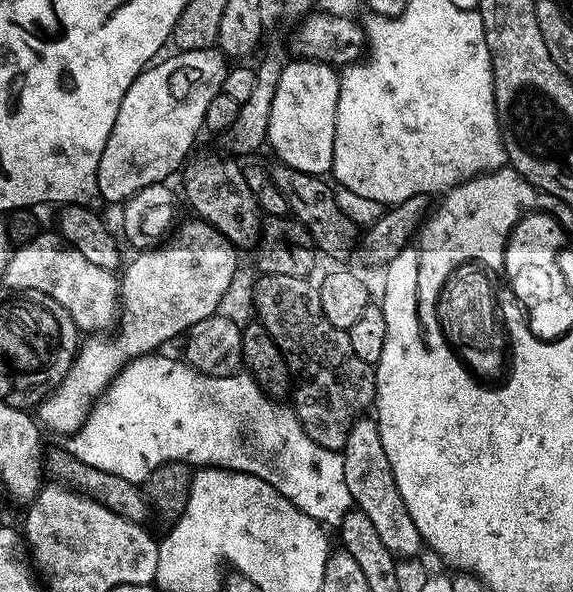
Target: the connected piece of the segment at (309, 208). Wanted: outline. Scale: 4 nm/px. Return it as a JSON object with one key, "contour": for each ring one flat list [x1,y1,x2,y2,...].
{"contour":[[282,163,275,165,271,169,273,185,281,192,283,199,287,199,287,207,293,220,309,232,314,246,322,254,345,253,349,248,350,252,358,240,359,229,351,219,347,219,347,215,343,215,343,211,339,211,330,182,324,176,304,174]]}

